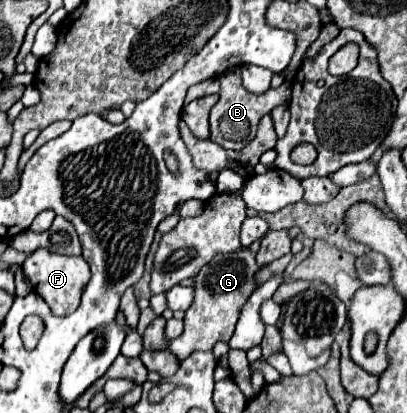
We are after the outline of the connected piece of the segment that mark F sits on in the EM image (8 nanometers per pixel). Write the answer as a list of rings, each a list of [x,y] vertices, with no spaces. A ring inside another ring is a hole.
[[[38,248],[36,252],[32,252],[24,260],[22,270],[24,270],[26,278],[32,284],[32,290],[38,292],[46,300],[46,304],[52,310],[52,314],[56,314],[56,316],[72,314],[78,308],[80,296],[82,296],[82,288],[90,280],[88,262],[82,256],[78,256],[78,258],[76,256],[62,256],[62,254],[50,252],[48,248]]]

